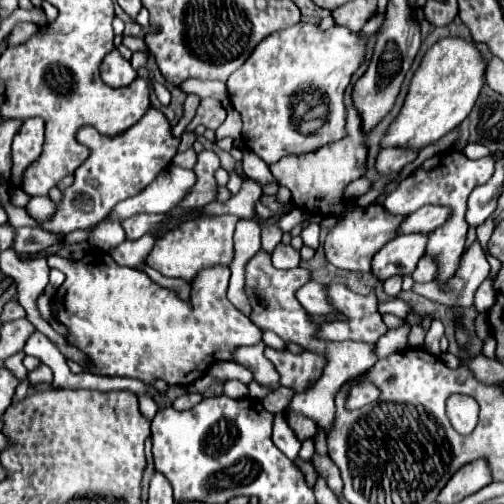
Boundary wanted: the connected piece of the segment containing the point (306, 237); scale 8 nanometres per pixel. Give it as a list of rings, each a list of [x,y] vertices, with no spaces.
[[[310,224],[310,226],[304,228],[302,234],[300,234],[302,240],[304,240],[304,244],[306,244],[306,246],[312,246],[312,250],[318,248],[318,232],[320,232],[318,224]]]

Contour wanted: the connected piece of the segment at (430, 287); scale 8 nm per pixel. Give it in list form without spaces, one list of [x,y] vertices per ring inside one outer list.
[[[474,242],[462,256],[458,272],[446,280],[444,284],[428,282],[428,284],[414,284],[412,292],[434,300],[450,310],[474,306],[474,294],[478,286],[488,278],[490,264],[480,248],[478,242]]]

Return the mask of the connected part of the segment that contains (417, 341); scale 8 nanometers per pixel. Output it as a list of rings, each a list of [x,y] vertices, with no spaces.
[[[414,324],[410,334],[408,334],[408,348],[422,348],[424,336],[426,336],[426,330],[420,324]]]

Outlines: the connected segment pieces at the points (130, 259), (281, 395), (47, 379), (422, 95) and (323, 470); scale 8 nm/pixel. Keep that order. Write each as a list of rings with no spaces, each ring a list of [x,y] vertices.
[[[148,234],[138,238],[138,240],[124,240],[122,244],[118,244],[116,248],[110,250],[110,256],[114,258],[116,264],[134,268],[134,266],[144,264],[144,260],[146,260],[150,248],[154,246],[154,242],[156,242],[154,236],[148,236]]]
[[[280,388],[278,392],[272,392],[266,398],[262,398],[262,406],[272,414],[282,414],[284,406],[288,404],[288,400],[292,396],[294,396],[294,392],[290,388]]]
[[[40,364],[38,368],[34,368],[33,371],[28,372],[28,376],[33,386],[52,382],[52,370],[46,364]]]
[[[464,38],[438,40],[426,52],[420,68],[416,70],[402,112],[390,126],[388,134],[384,136],[382,148],[410,146],[420,150],[446,136],[472,112],[484,86],[484,78],[486,78],[486,58],[482,56],[482,52],[476,48],[474,42],[468,42]]]
[[[314,454],[312,462],[314,462],[314,466],[316,466],[316,472],[326,478],[326,484],[328,484],[328,488],[336,494],[336,498],[342,498],[342,478],[340,478],[338,468],[332,464],[332,460],[330,460],[328,456]]]

